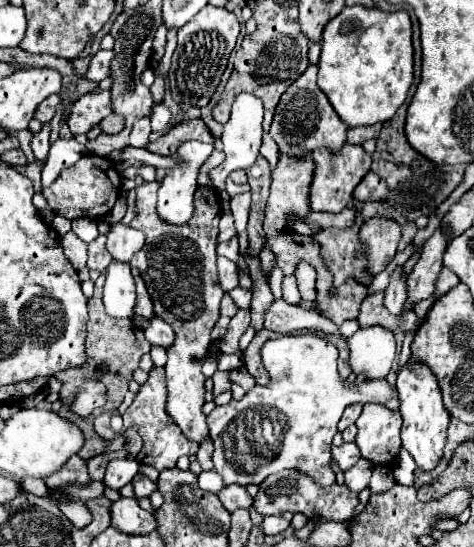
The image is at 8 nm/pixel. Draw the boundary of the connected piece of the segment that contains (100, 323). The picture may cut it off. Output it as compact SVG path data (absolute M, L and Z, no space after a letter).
M104 273L96 279L96 289L94 289L94 295L92 299L88 299L88 337L86 337L86 363L80 365L80 367L70 368L64 371L60 371L54 375L57 380L62 383L60 390L60 400L62 401L62 409L60 409L60 415L65 419L78 423L78 427L82 429L84 437L86 437L86 445L82 447L82 453L78 453L82 459L92 459L96 455L102 455L102 453L108 453L108 451L118 451L118 449L126 449L130 455L136 457L136 453L141 450L143 441L139 436L136 428L131 427L124 435L132 435L132 443L126 443L122 439L114 439L114 441L106 441L102 437L96 435L94 430L94 419L90 415L87 418L82 418L74 414L70 407L82 384L85 381L102 381L106 385L106 404L103 408L98 410L98 414L107 411L114 411L119 408L123 402L126 391L128 391L128 383L132 381L132 373L134 369L138 367L138 361L144 353L150 351L150 343L144 339L144 331L138 329L130 319L116 319L116 317L110 317L104 309L104 303L102 303L102 283L104 283Z

